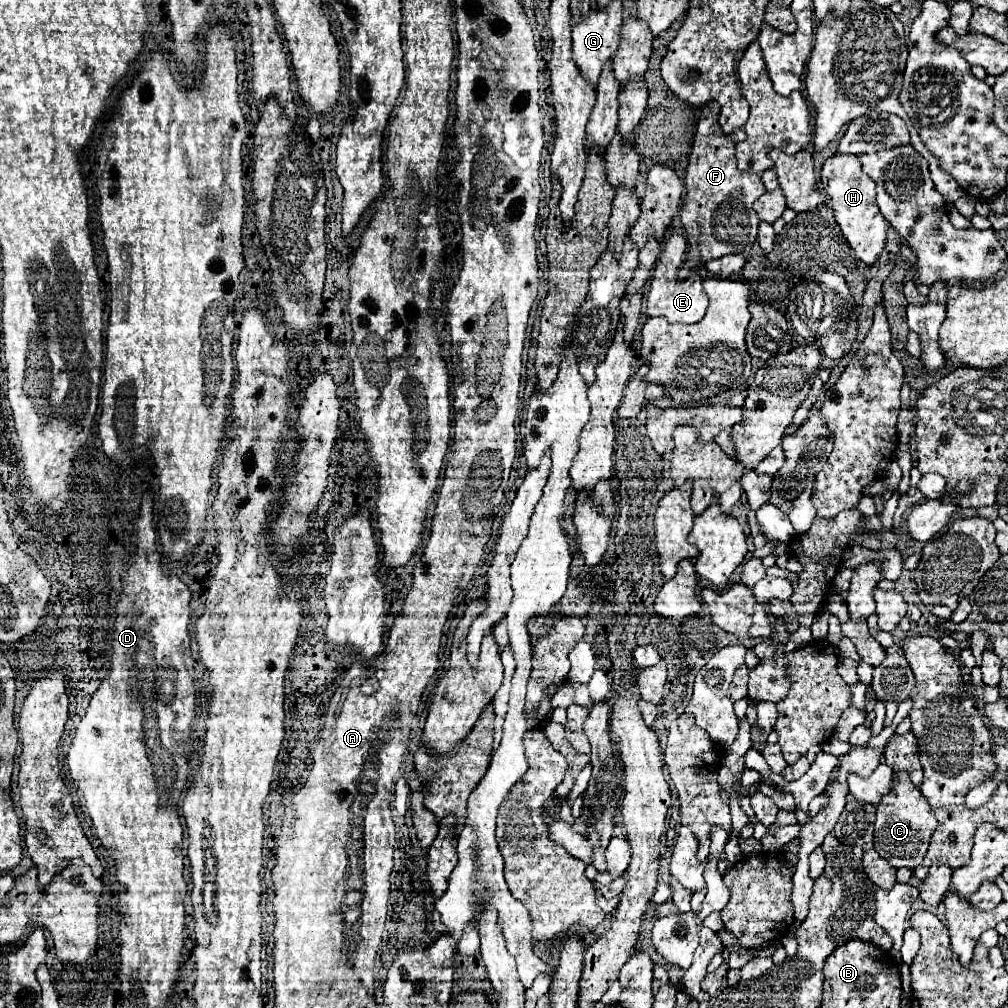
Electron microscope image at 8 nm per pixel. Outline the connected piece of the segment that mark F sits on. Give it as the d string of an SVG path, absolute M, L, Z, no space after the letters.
M709 103L697 123L697 133L689 153L689 165L685 171L685 199L681 207L681 223L687 231L689 251L687 265L707 263L711 259L741 253L745 255L757 239L757 215L753 203L763 195L763 181L757 173L739 171L735 161L735 145L746 139L743 128L725 135L717 123L717 103Z

